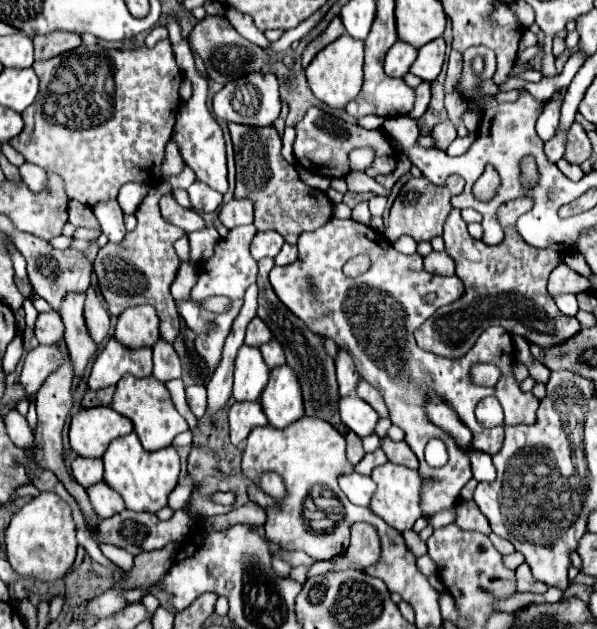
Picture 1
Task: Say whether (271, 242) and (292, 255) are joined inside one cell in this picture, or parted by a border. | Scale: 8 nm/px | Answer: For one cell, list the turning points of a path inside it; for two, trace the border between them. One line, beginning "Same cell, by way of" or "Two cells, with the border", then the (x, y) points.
Two cells, with the border (274, 258), (278, 256), (278, 253), (282, 250), (282, 247), (285, 245), (285, 242)

